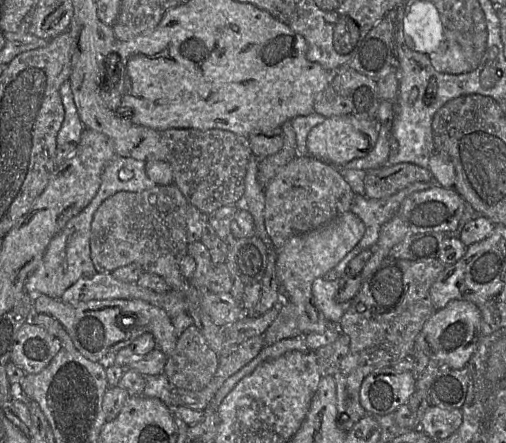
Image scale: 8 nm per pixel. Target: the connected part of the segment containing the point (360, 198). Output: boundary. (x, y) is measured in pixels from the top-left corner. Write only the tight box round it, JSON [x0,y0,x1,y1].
[350,179,439,251]

